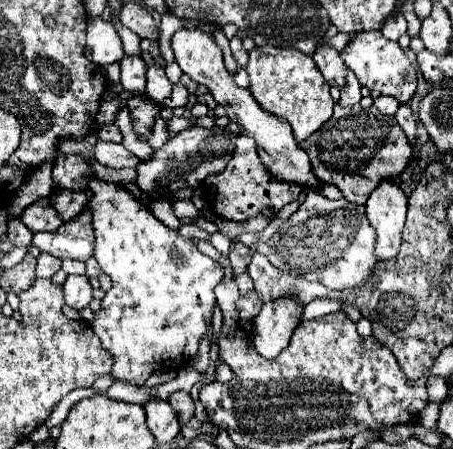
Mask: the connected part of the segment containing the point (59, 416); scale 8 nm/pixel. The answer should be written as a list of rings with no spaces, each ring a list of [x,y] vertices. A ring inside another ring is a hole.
[[[87,387],[87,389],[75,389],[75,391],[71,391],[69,395],[65,395],[65,397],[59,401],[45,421],[44,425],[48,429],[60,426],[66,419],[69,409],[71,409],[77,401],[81,401],[81,399],[85,399],[85,397],[93,397],[93,395],[97,395],[97,393],[99,393],[99,391],[95,391],[93,387]]]

